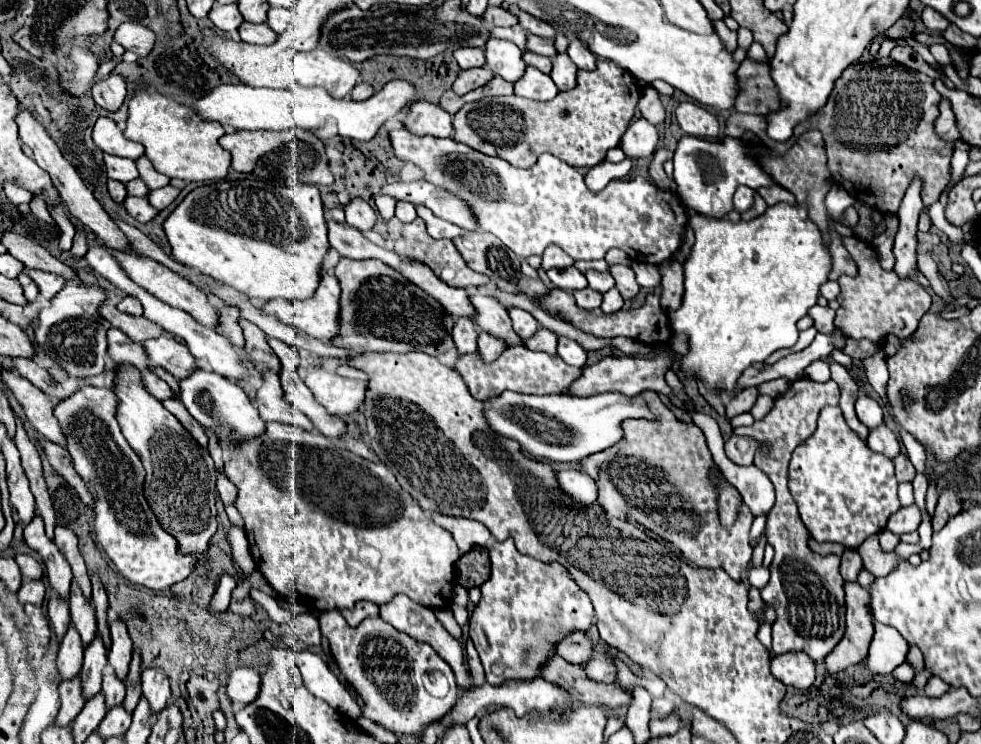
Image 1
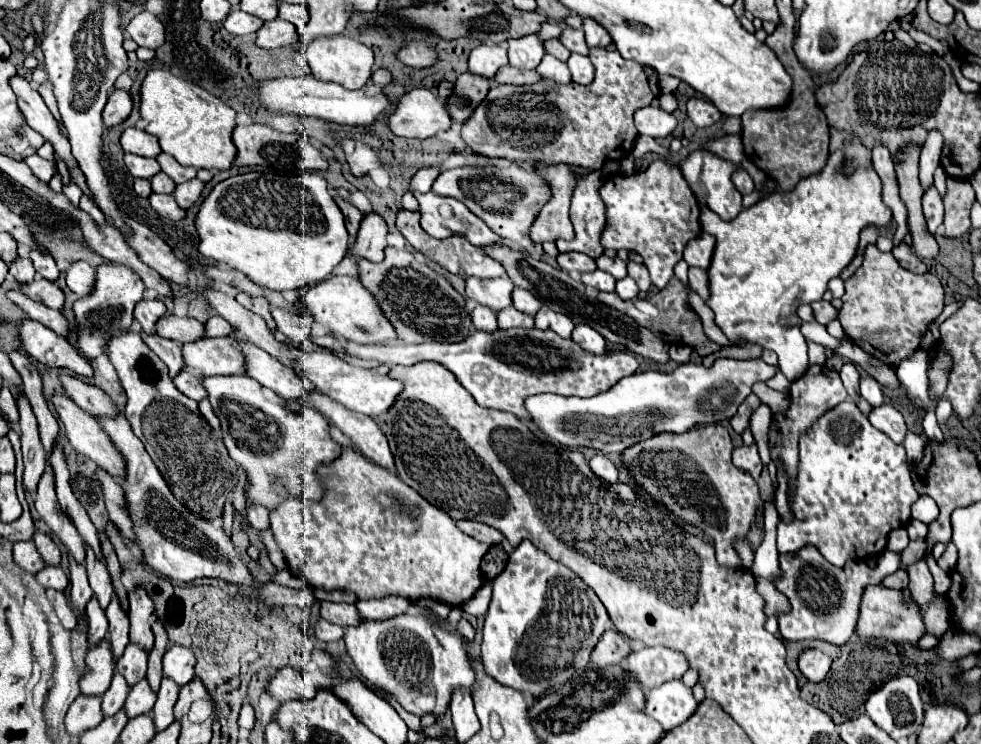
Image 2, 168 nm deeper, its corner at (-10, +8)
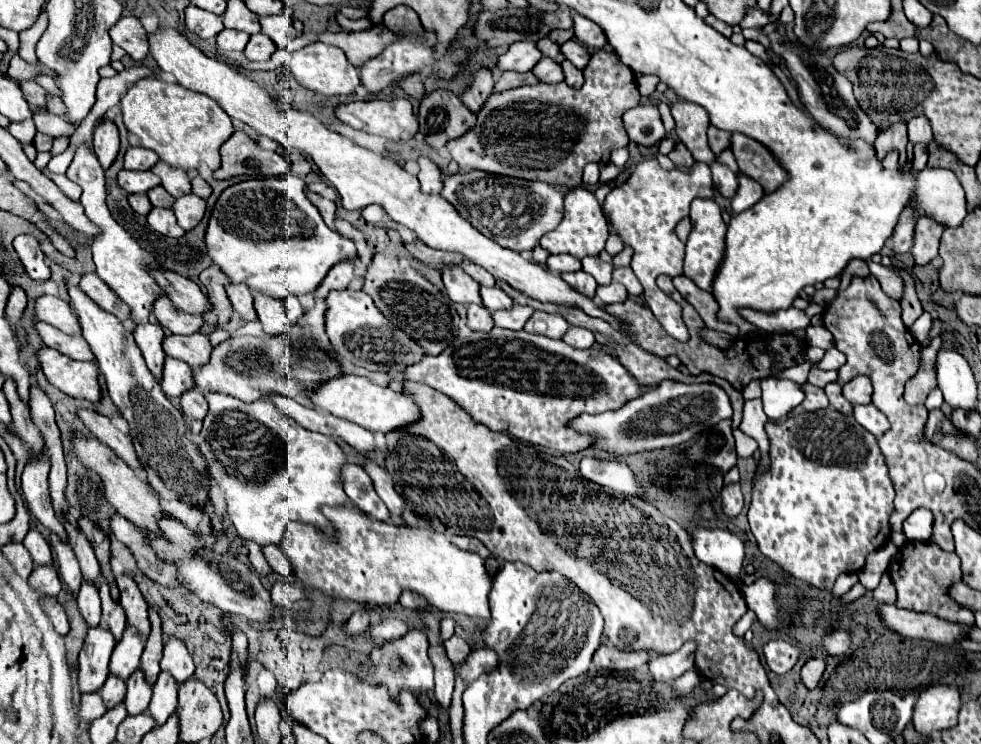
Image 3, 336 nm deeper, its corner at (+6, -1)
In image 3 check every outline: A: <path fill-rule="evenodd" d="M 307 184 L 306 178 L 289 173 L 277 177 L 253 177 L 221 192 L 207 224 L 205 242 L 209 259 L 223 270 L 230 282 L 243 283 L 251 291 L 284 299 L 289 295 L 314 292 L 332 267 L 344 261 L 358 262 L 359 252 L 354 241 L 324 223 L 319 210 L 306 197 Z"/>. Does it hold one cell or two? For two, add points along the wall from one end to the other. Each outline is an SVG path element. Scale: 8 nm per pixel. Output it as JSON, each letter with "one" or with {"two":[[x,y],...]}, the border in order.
{"A":"one"}

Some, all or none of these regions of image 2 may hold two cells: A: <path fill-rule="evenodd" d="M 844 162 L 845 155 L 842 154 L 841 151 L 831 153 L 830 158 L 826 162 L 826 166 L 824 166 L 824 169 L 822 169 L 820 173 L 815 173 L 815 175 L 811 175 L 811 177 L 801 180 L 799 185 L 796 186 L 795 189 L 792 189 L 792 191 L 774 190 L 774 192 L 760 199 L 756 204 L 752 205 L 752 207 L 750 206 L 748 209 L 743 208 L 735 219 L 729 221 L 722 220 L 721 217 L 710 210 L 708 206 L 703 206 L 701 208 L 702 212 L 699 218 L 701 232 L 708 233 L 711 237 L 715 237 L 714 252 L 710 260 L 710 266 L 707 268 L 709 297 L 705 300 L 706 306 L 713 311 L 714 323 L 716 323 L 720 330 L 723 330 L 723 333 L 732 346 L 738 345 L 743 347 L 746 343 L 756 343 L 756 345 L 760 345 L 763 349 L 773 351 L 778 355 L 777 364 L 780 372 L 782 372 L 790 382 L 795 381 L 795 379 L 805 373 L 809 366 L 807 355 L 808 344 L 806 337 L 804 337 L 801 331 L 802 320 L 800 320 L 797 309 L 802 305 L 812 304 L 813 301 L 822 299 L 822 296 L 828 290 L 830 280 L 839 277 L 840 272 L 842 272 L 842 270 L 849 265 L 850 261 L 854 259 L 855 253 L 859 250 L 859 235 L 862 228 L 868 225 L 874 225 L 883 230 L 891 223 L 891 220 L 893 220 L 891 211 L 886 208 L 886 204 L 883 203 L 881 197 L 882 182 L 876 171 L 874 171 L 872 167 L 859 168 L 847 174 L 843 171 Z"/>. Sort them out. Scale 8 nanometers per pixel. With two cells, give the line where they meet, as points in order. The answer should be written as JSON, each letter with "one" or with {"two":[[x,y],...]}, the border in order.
{"A":"one"}

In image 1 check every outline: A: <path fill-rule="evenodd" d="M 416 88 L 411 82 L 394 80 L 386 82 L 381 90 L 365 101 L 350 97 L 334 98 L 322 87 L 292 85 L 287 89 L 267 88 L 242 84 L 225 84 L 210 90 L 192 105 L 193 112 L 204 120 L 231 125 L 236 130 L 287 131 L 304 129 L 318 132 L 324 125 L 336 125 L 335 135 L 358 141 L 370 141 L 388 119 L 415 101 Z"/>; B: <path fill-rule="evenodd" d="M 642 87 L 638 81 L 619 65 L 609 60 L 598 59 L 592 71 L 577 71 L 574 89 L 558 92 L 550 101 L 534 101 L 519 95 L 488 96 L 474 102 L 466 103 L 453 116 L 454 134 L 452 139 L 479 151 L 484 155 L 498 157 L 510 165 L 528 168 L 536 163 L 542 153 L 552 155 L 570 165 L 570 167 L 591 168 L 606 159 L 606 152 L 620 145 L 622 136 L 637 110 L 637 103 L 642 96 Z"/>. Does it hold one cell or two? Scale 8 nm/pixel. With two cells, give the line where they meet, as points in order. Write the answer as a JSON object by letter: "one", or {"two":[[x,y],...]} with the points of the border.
{"A":"one","B":"one"}

